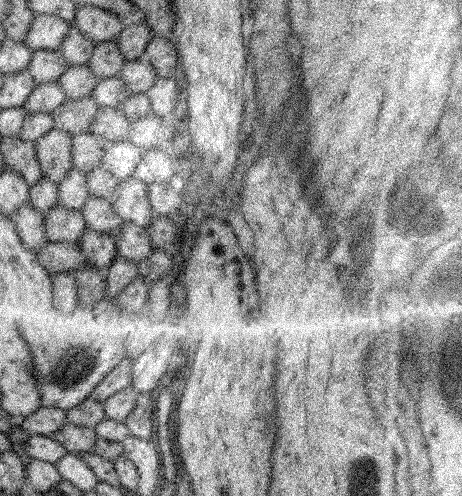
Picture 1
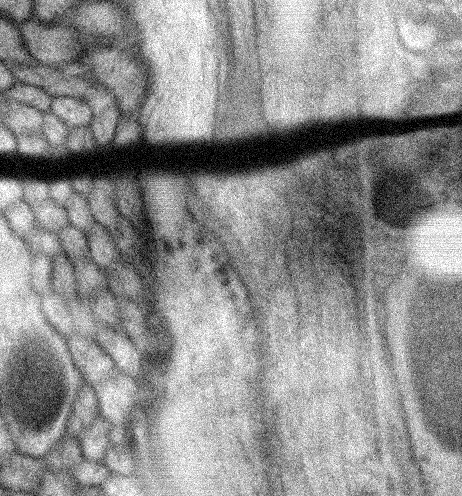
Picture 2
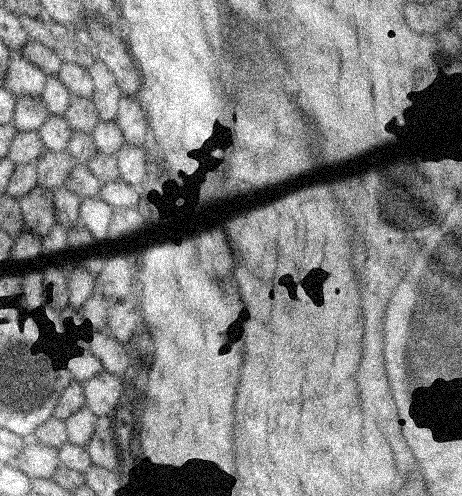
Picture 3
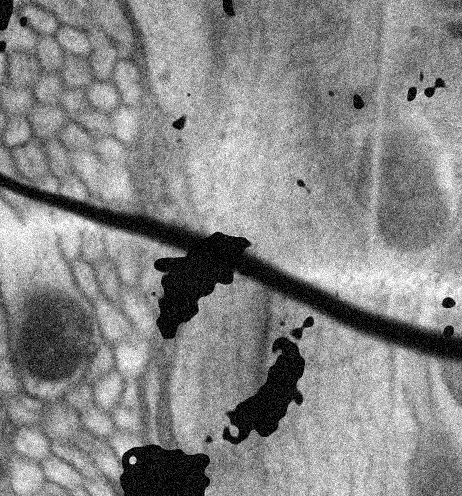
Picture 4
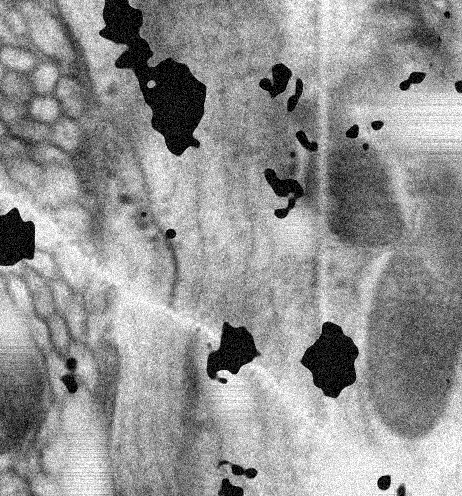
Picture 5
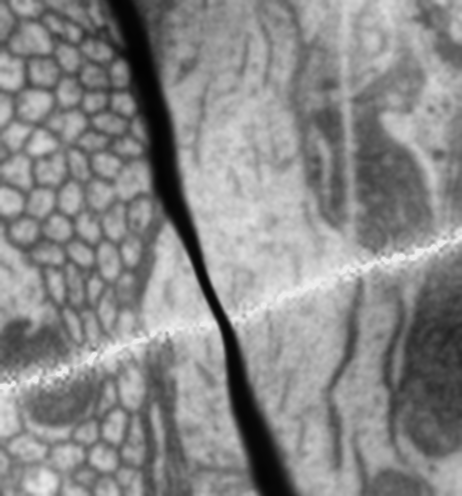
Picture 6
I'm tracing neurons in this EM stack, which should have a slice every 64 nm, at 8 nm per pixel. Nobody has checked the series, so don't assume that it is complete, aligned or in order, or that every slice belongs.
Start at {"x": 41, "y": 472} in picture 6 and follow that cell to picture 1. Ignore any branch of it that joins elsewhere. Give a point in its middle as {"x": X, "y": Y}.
{"x": 43, "y": 448}

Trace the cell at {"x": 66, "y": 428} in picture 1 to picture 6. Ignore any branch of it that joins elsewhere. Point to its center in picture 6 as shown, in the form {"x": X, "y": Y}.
{"x": 66, "y": 457}

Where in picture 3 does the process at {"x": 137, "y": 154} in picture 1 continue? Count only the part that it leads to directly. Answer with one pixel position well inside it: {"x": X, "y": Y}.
{"x": 95, "y": 215}

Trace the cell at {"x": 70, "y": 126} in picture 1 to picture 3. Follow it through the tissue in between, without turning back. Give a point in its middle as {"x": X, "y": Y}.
{"x": 52, "y": 169}

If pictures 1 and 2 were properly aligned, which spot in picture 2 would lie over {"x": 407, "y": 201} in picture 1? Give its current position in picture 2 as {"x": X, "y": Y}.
{"x": 392, "y": 196}

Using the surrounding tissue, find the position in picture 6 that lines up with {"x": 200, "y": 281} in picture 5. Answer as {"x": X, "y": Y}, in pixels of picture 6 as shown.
{"x": 231, "y": 297}

